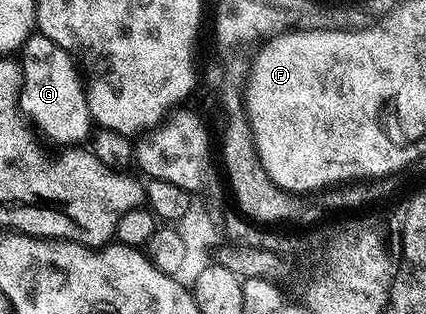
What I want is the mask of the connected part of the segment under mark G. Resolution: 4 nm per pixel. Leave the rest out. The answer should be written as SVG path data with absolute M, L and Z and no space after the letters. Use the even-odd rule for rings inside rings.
M32 33L20 48L20 66L22 68L22 86L20 88L20 106L31 124L43 136L55 139L58 145L78 145L82 138L92 131L92 120L86 89L80 68L74 58L56 41L40 33Z

